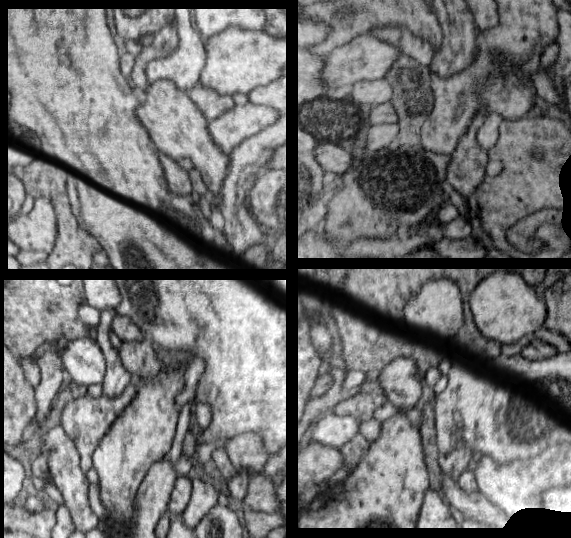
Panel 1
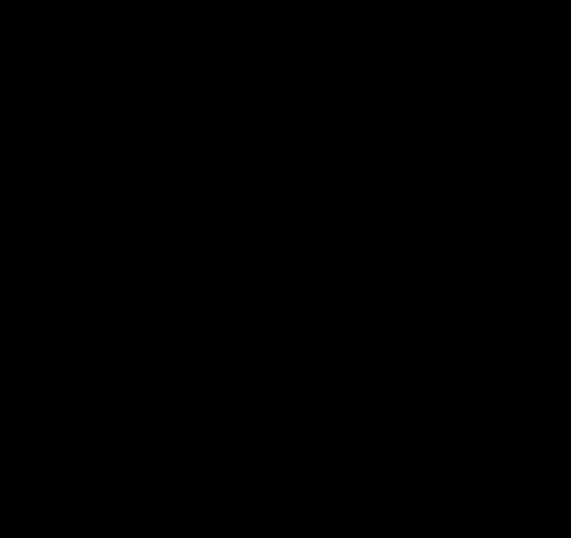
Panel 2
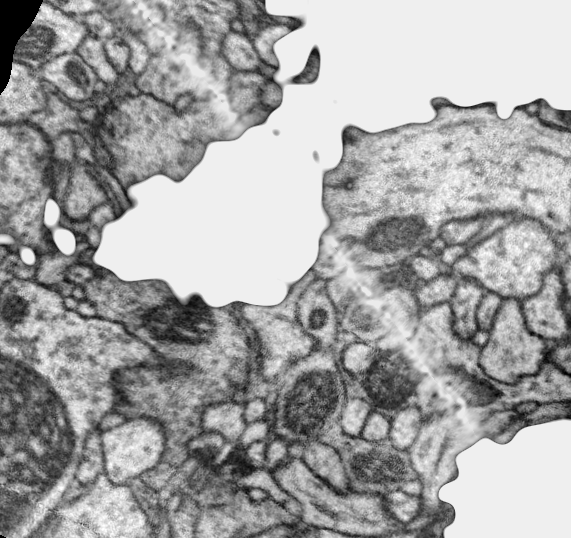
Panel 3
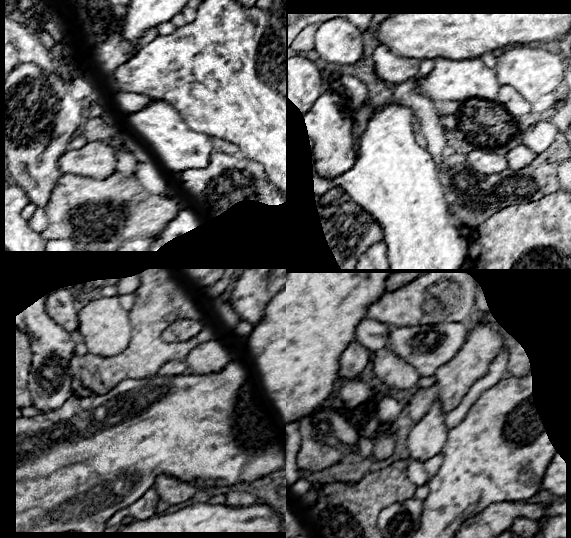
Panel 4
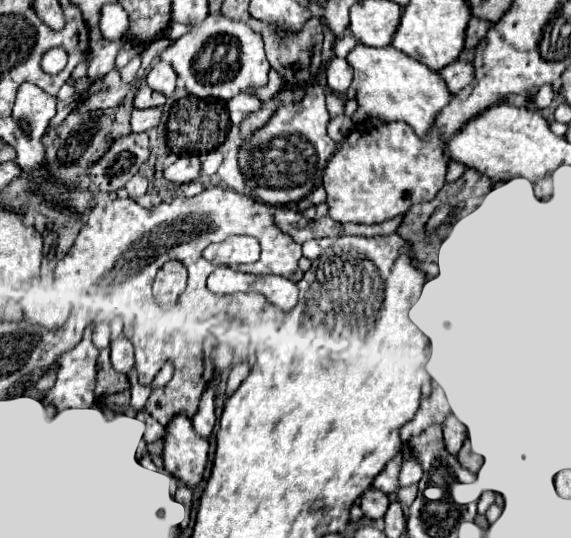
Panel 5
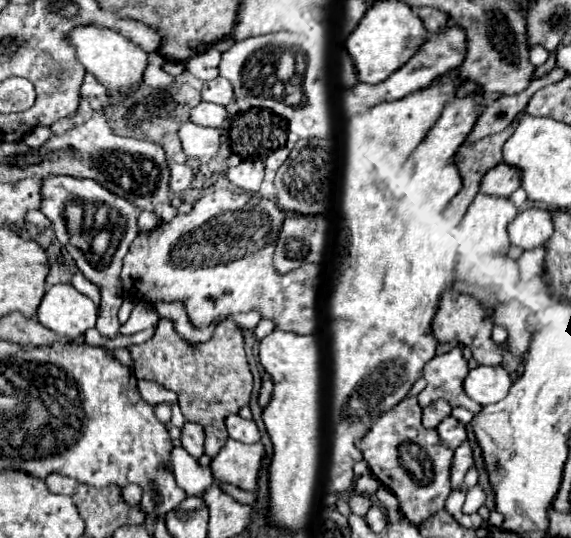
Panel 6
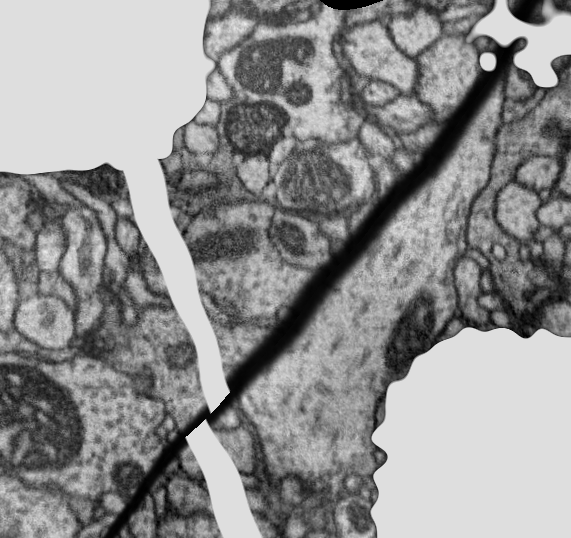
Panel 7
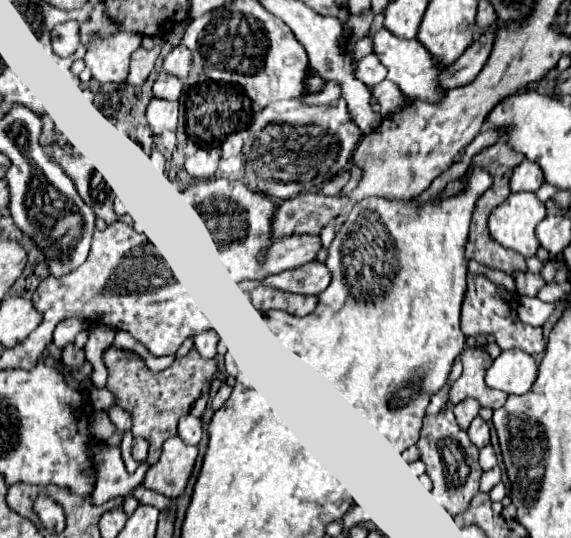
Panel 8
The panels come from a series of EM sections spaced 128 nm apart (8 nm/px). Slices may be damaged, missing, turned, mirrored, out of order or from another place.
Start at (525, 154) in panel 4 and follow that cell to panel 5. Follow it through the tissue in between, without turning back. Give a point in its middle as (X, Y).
(146, 99)

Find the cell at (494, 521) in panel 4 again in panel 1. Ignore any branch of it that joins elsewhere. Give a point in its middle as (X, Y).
(472, 505)

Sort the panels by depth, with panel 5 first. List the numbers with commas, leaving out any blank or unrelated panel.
5, 8, 6, 7, 3, 1, 4

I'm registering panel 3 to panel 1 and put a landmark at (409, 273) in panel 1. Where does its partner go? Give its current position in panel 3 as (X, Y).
(236, 371)

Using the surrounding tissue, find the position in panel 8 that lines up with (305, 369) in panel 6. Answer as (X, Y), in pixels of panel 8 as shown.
(300, 346)

